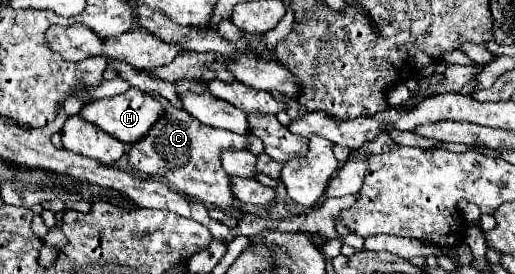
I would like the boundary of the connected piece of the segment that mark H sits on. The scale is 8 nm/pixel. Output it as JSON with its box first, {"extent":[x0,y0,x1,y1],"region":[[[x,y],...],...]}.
{"extent":[79,87,163,143],"region":[[[131,87],[127,89],[125,93],[121,95],[115,95],[115,97],[105,97],[105,99],[97,99],[97,101],[91,101],[89,105],[83,107],[83,111],[79,113],[85,121],[89,123],[95,123],[97,127],[101,127],[103,131],[107,131],[109,135],[113,135],[115,139],[123,141],[123,143],[135,143],[139,139],[143,139],[151,125],[155,125],[155,121],[163,115],[163,109],[159,107],[159,101],[153,99],[151,95]]]}

